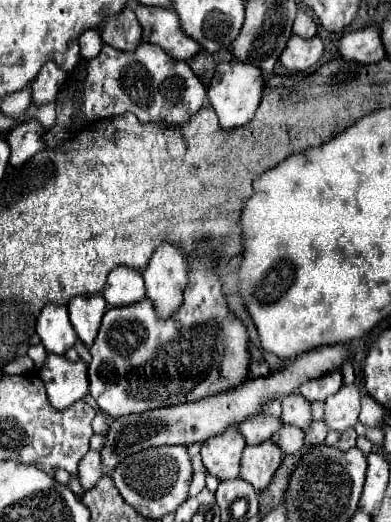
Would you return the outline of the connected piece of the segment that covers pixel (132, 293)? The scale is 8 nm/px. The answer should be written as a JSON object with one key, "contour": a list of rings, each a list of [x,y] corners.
{"contour":[[[117,266],[109,272],[109,278],[101,290],[109,306],[127,306],[145,298],[143,276],[129,266]]]}

